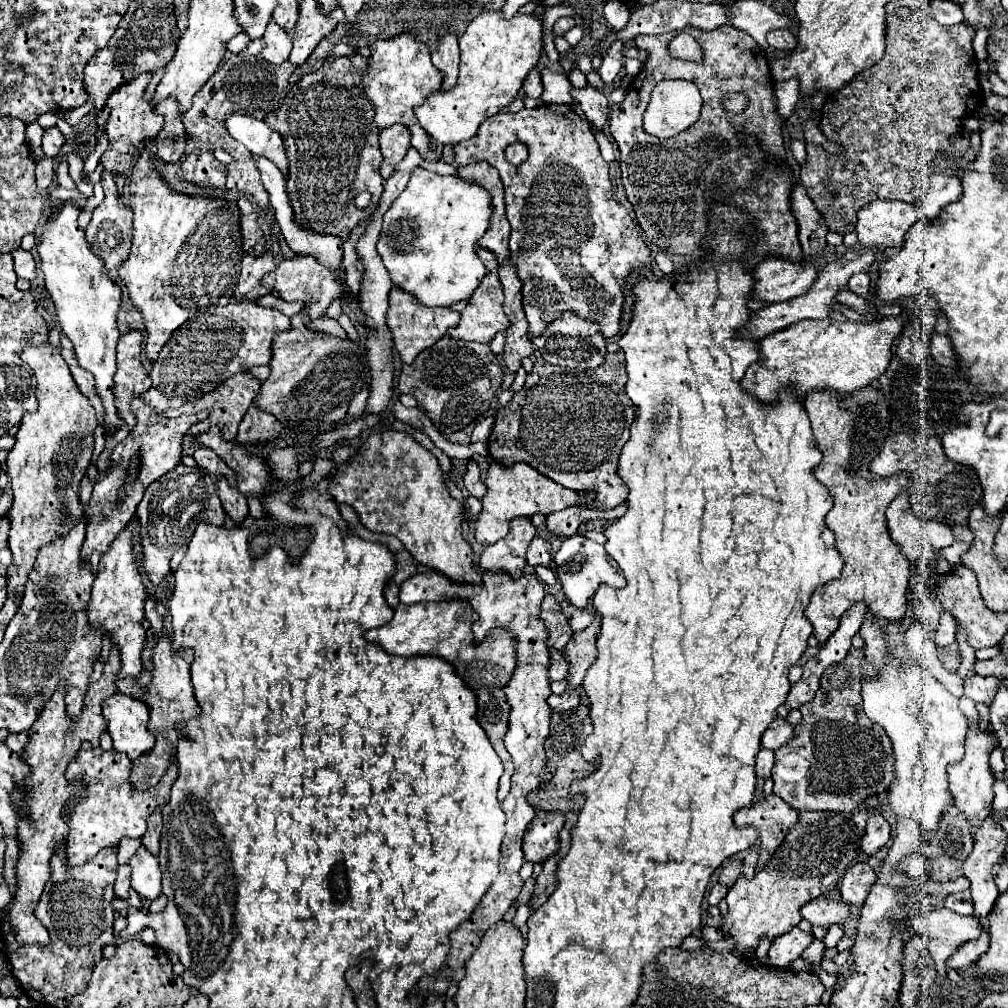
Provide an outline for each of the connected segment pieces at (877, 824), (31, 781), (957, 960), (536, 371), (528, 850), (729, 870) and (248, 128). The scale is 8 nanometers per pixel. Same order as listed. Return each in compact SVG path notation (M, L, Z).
M872 816L866 824L866 832L860 840L860 848L868 854L868 856L876 856L880 852L880 848L890 840L890 824L884 816Z
M112 646L102 678L88 686L82 714L76 720L70 720L66 712L66 702L64 702L66 682L62 682L62 686L58 686L58 690L46 702L44 710L38 714L36 722L30 728L30 742L22 752L22 758L32 768L32 774L26 780L26 784L30 786L30 798L22 806L28 810L32 822L22 822L18 826L18 836L22 846L20 860L18 860L18 874L16 874L18 892L14 894L12 902L6 906L10 928L20 944L34 944L34 942L48 944L48 930L34 916L34 908L40 900L44 884L48 882L52 874L52 868L50 868L52 852L60 844L60 840L64 840L68 834L66 818L62 814L66 810L66 802L70 802L70 798L84 798L86 794L86 784L80 778L74 778L74 780L66 778L66 766L70 760L74 760L82 740L90 740L94 746L98 746L100 734L106 730L106 722L102 718L102 702L118 690L116 688L118 674L120 674L120 652L116 646Z
M984 932L978 940L974 940L974 942L966 942L954 956L950 956L950 958L946 960L946 968L962 970L962 968L974 966L974 964L978 962L978 958L982 956L982 952L988 950L988 944L990 944L990 938L988 938L986 932Z
M608 342L608 358L602 366L586 372L564 372L558 366L550 366L544 358L534 362L532 372L528 372L522 390L518 390L512 400L496 410L496 422L488 440L490 456L502 464L512 466L516 462L526 462L540 474L546 474L554 482L580 490L592 490L598 494L598 506L604 510L616 508L628 498L630 488L618 476L618 454L626 440L630 438L630 424L634 418L634 406L626 396L626 362L618 344Z
M538 810L534 822L524 834L522 850L528 862L544 862L550 854L558 850L558 836L564 828L564 814L562 812L546 812Z
M742 858L730 860L730 862L728 862L728 866L724 866L724 868L722 868L718 882L726 884L726 886L732 886L740 874L742 874Z
M232 114L226 120L226 128L230 136L244 144L254 156L264 156L272 160L282 174L288 174L288 156L282 136L276 130L272 130L264 120Z

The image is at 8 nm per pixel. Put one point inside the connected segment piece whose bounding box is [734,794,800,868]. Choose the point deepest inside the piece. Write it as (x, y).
(771, 816)

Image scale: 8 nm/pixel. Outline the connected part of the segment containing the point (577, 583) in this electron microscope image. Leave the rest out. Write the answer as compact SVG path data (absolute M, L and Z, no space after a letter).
M574 534L574 536L564 540L562 548L554 556L554 572L556 572L556 578L562 582L566 598L576 608L584 608L586 602L592 600L598 584L602 584L602 582L606 582L614 588L624 586L624 576L618 570L616 562L606 554L604 546L598 542L592 542L586 536L580 536L580 534Z

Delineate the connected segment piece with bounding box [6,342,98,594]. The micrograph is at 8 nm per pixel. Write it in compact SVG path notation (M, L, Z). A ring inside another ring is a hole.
M48 342L26 344L22 360L34 370L38 380L38 410L24 414L16 444L6 458L6 472L14 492L14 504L8 512L12 524L8 534L8 548L12 550L8 584L20 594L24 592L24 582L34 566L38 550L52 542L56 534L66 534L70 526L82 518L84 510L78 500L78 486L90 464L94 430L98 428L90 400L76 386L56 346Z

